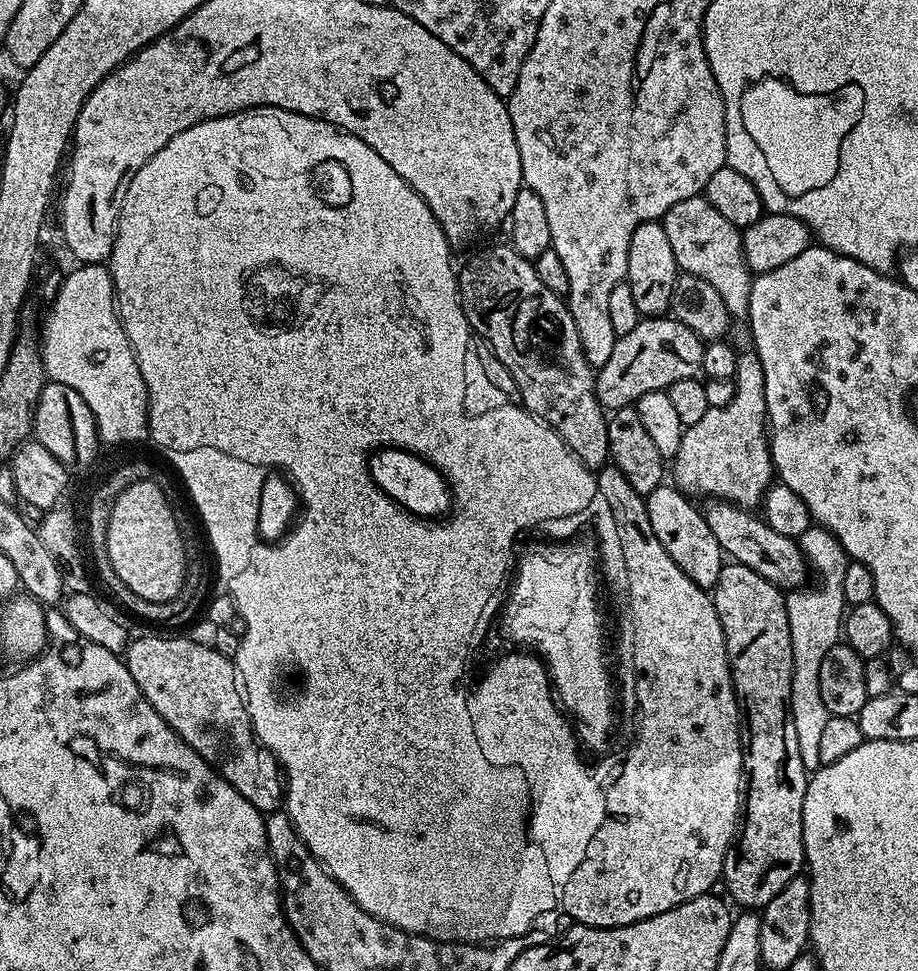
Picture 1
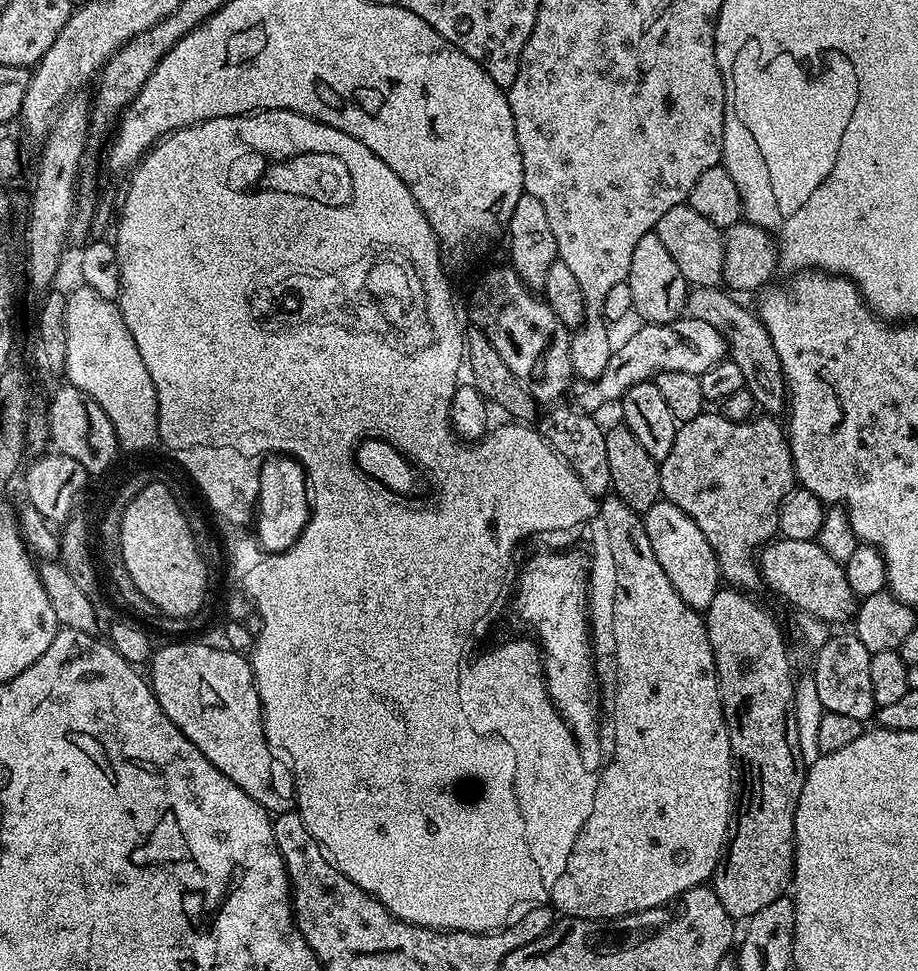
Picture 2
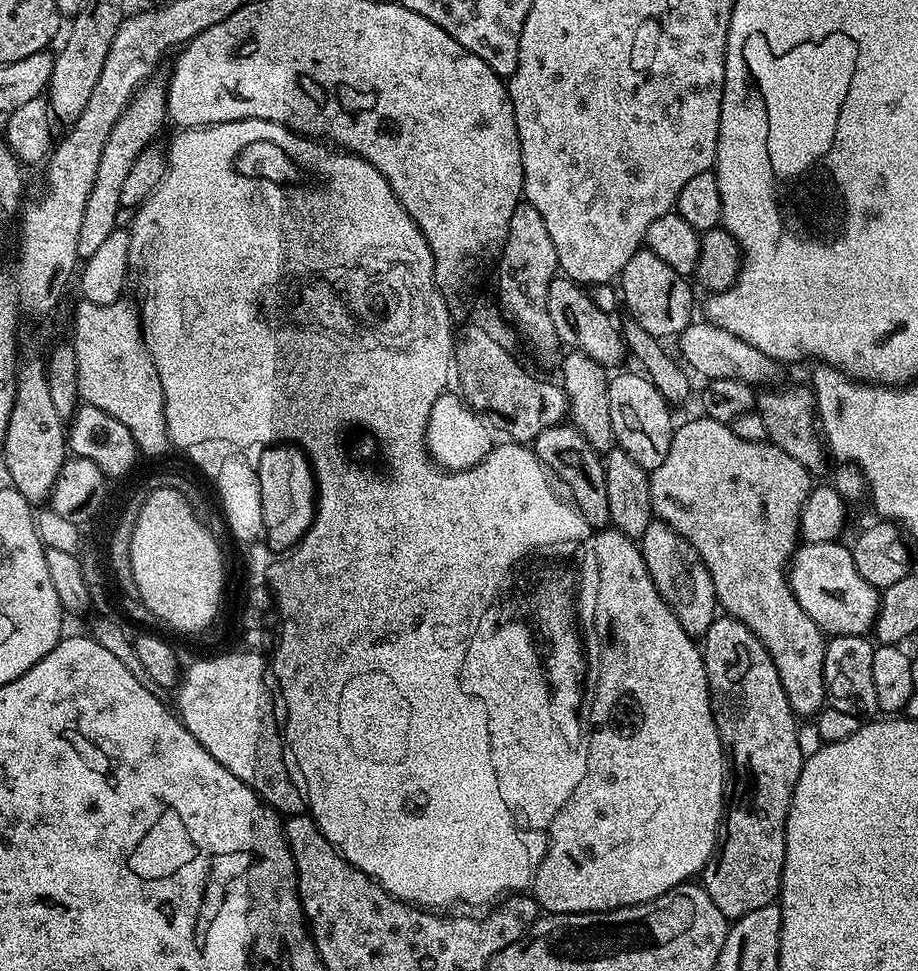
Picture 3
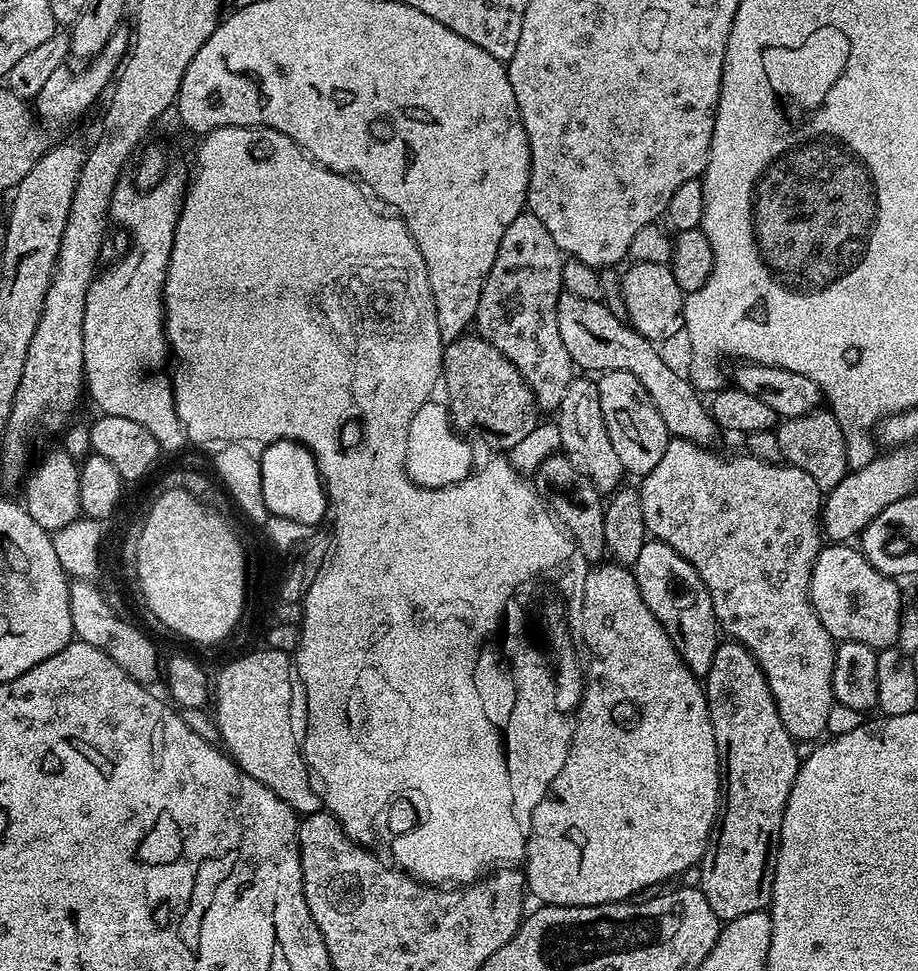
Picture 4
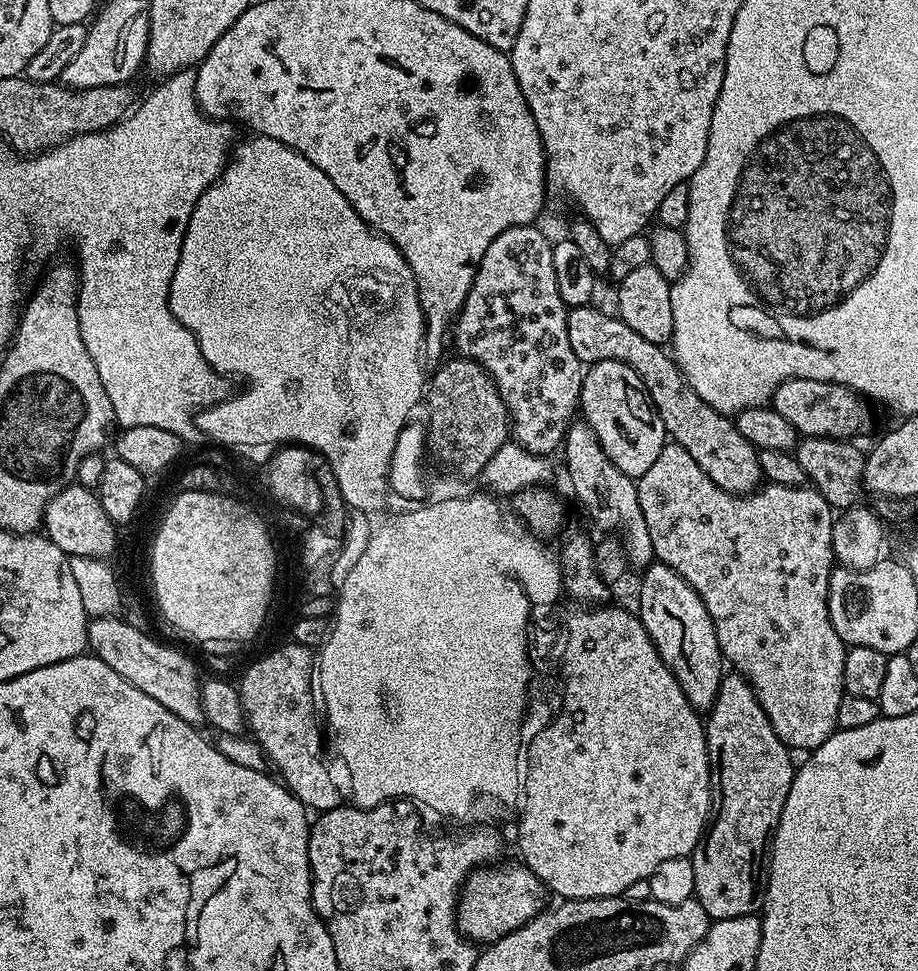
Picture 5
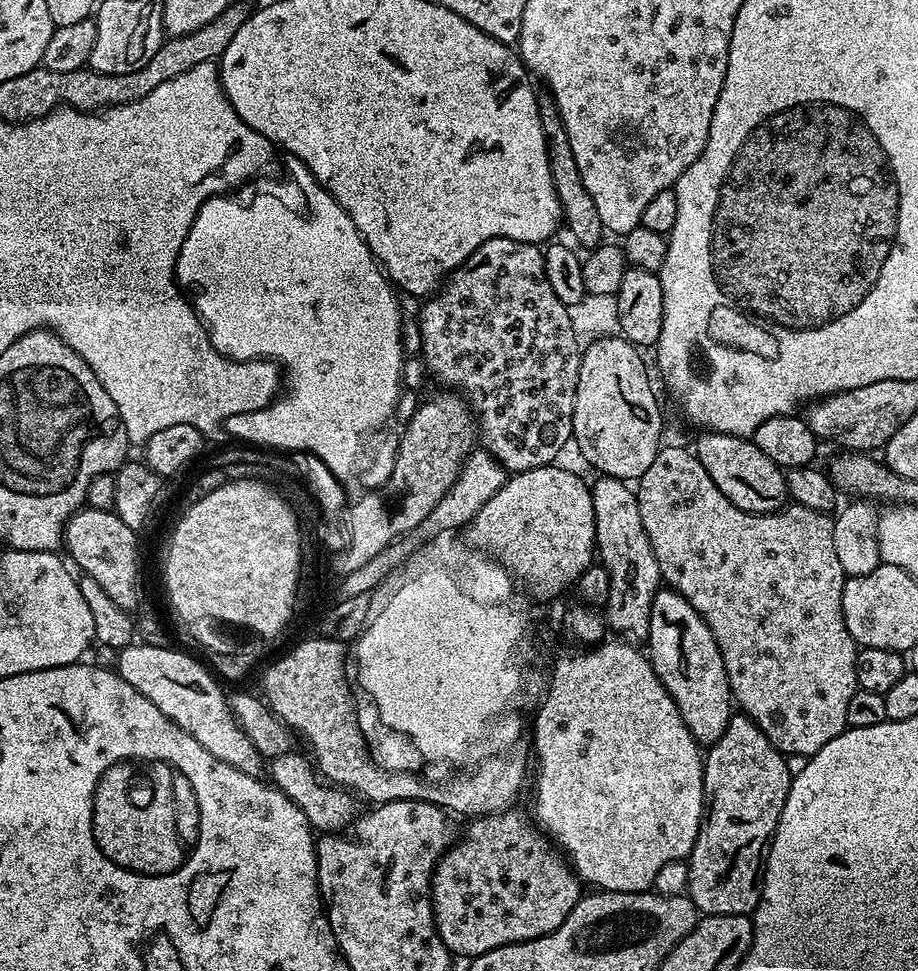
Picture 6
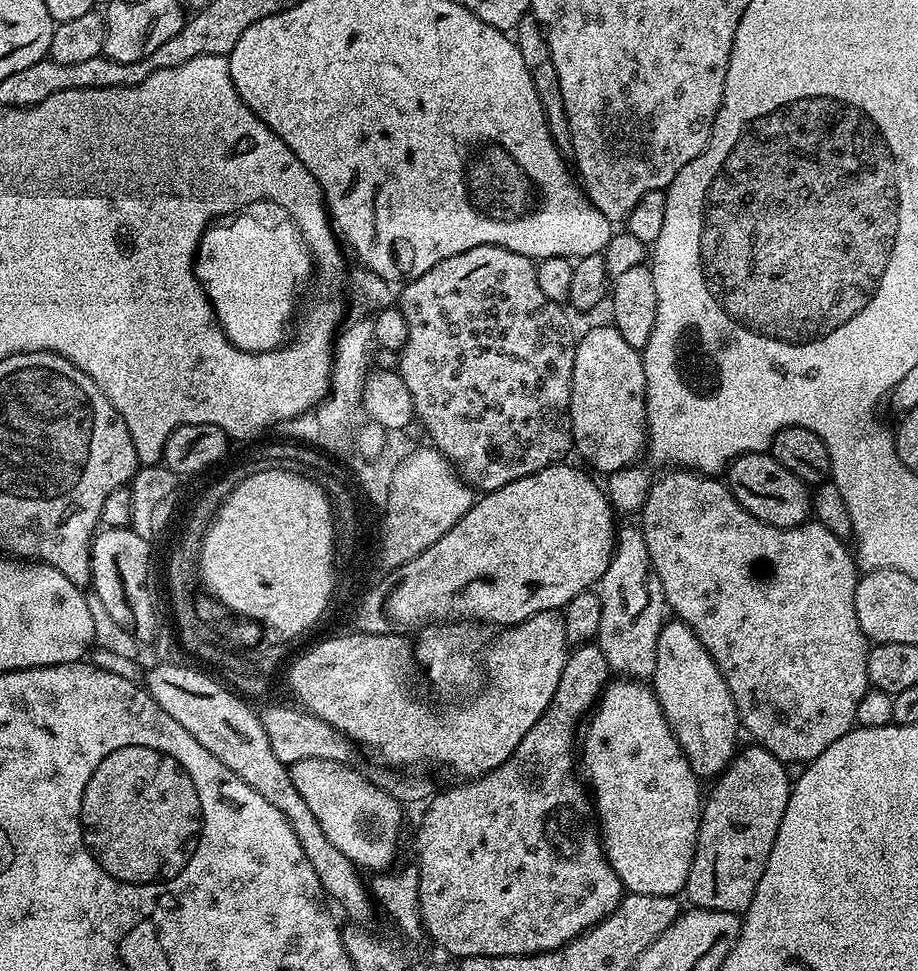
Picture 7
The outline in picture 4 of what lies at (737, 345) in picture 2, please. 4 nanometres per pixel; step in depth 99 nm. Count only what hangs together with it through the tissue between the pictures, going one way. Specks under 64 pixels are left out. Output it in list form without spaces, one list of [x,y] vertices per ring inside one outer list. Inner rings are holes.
[[[814,410],[798,418],[781,419],[774,431],[781,457],[798,470],[806,470],[806,474],[818,482],[821,490],[830,490],[838,486],[838,482],[842,482],[842,478],[849,473],[846,433],[840,428],[843,428],[841,421],[836,419],[831,410]]]

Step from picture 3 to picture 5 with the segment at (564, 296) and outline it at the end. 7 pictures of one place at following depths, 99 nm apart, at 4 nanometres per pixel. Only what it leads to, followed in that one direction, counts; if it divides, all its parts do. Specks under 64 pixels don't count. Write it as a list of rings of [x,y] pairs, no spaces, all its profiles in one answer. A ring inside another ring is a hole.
[[[596,306],[571,309],[568,313],[568,333],[570,346],[574,354],[578,354],[581,364],[591,366],[603,360],[617,360],[640,375],[648,399],[662,418],[662,426],[671,443],[682,446],[682,450],[686,450],[686,454],[690,454],[690,458],[702,466],[710,482],[735,496],[751,496],[761,487],[764,471],[757,448],[738,434],[735,419],[722,415],[714,410],[714,406],[702,402],[702,398],[694,394],[675,359],[661,345],[630,330],[619,315],[607,316],[599,312]]]

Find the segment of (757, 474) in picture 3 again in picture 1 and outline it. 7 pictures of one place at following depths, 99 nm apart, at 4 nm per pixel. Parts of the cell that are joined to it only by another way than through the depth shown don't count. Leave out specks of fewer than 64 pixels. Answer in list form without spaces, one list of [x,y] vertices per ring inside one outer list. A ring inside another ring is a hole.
[[[755,354],[737,355],[736,374],[734,377],[736,393],[726,406],[708,408],[706,414],[696,424],[685,427],[682,434],[682,442],[678,442],[678,454],[671,457],[670,472],[676,475],[674,484],[681,492],[689,497],[712,496],[713,501],[727,500],[729,504],[736,504],[739,508],[755,509],[763,501],[764,493],[774,483],[774,469],[772,455],[768,449],[768,433],[766,421],[766,394],[764,393],[764,375],[762,374],[762,362]]]

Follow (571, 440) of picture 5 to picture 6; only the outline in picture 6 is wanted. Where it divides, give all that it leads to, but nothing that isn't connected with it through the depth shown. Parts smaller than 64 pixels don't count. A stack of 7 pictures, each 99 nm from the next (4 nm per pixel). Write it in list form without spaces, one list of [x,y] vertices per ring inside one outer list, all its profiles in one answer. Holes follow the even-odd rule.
[[[600,476],[597,484],[591,485],[592,509],[594,510],[594,530],[596,531],[595,555],[599,563],[607,568],[610,574],[610,590],[606,601],[606,624],[612,628],[617,637],[629,642],[644,642],[648,639],[652,603],[662,587],[658,558],[650,546],[650,538],[646,538],[646,526],[642,526],[642,514],[638,514],[636,493],[625,481],[613,476]]]

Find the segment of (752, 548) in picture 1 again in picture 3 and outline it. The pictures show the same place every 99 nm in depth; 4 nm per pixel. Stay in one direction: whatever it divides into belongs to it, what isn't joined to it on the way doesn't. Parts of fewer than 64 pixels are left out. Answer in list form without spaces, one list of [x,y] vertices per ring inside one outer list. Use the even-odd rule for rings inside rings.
[[[844,542],[801,543],[788,566],[788,584],[798,598],[798,606],[829,637],[854,634],[862,636],[873,631],[881,593],[854,566],[851,547]]]

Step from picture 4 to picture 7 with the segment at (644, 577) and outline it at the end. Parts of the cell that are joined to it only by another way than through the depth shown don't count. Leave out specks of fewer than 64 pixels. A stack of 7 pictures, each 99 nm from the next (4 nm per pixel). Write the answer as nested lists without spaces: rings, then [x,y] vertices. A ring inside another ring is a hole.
[[[678,618],[669,619],[658,634],[658,650],[650,687],[697,777],[719,776],[738,751],[736,707],[714,658],[710,658],[690,626]]]

